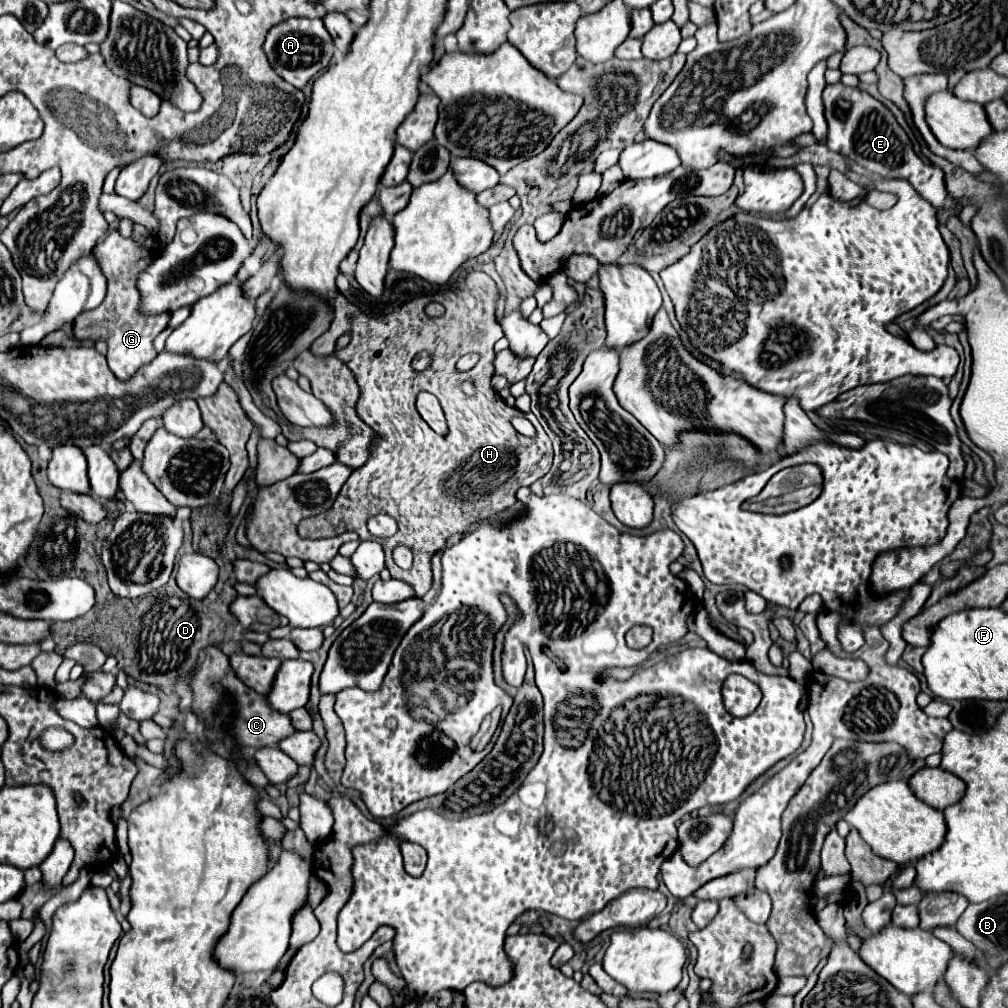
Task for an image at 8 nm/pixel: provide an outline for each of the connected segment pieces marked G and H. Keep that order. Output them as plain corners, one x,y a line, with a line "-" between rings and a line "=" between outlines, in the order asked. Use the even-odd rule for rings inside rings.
118,229
110,231
102,243
94,247
94,253
100,261
100,267
108,279
108,293
106,299
98,305
98,309
90,309
86,313
80,313
74,321
74,333
78,339
94,337
94,341
106,341
108,343
108,365
114,371
114,375
122,381
132,377
142,365
152,361
158,353
152,347
154,337
168,327
170,313
160,313
158,317
142,317
138,313
138,305
142,297
138,297
138,273
154,261
154,251
146,245
140,245
132,237
122,237
=
472,271
462,289
408,301
398,311
378,319
370,319
358,311
356,305
338,295
330,329
310,347
316,355
336,353
338,359
352,369
362,391
358,415
378,433
378,441
366,465
354,469
332,509
304,519
298,533
306,539
324,539
342,535
344,531
356,531
364,541
374,539
366,527
370,517
378,513
392,515
398,521
398,533
382,539
386,567
394,579
410,583
418,597
432,587
434,553
438,553
454,533
466,533
472,523
504,513
518,501
514,493
520,487
530,487
552,467
552,441
536,415
530,413
528,417
536,427
536,437
520,435
510,419
524,413
510,407
490,385
494,375
494,343
504,335
496,319
498,297
500,293
494,279
480,271
-
430,301
442,303
446,313
436,319
428,317
424,307
-
346,315
354,317
346,321
-
346,331
352,335
350,343
344,349
334,349
336,341
-
478,331
482,339
476,341
472,335
-
420,351
428,351
432,357
430,367
424,371
412,367
412,359
-
472,351
480,355
480,361
474,369
460,373
456,361
-
466,381
474,383
476,395
466,395
460,389
-
420,391
434,393
440,399
450,429
448,435
434,433
420,417
416,409
-
398,545
406,545
414,553
414,565
408,571
400,569
392,559
392,551

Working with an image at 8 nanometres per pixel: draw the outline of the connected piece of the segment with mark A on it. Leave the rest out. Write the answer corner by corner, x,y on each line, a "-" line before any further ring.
292,17
286,19
270,29
264,41
264,53
270,59
272,69
290,85
302,89
312,77
316,77
322,69
328,67
334,55
334,43
328,31
324,29
320,19
306,19
306,17

